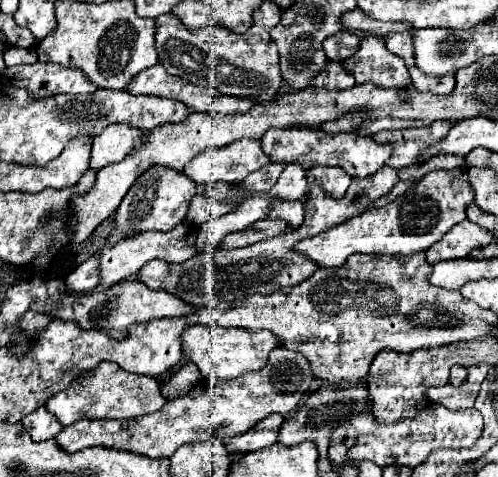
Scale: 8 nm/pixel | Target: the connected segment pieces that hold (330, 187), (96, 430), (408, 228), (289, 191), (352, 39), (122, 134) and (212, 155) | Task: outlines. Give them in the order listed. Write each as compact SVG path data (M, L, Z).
M314 164L312 170L308 172L308 182L320 182L324 190L328 190L328 194L342 198L344 192L350 186L352 176L346 174L344 170L340 170L340 166L322 166L322 164Z
M274 348L262 370L248 372L232 382L218 384L202 380L186 396L168 400L158 412L134 420L78 420L68 428L62 428L54 440L68 454L90 446L106 446L150 458L170 458L182 444L202 442L208 438L228 444L230 438L244 434L244 430L250 430L272 412L294 412L310 390L312 380L314 374L308 360L288 348Z
M464 168L454 170L432 170L412 190L398 196L394 202L382 208L370 208L364 214L334 226L332 230L320 232L312 238L300 240L296 250L312 258L318 266L342 266L350 254L388 254L388 256L410 256L424 252L428 246L438 242L448 228L466 220L466 208L474 202L472 188L468 186L468 174Z
M290 162L280 174L276 186L270 190L270 194L276 194L276 198L302 198L304 192L306 192L306 170L298 162Z
M340 30L324 40L324 52L332 62L344 62L344 58L356 54L358 46L360 38L348 30Z
M110 124L94 138L90 168L100 170L122 160L126 154L130 154L130 150L134 150L134 146L140 146L144 142L146 134L148 130L130 124Z
M242 138L222 148L204 150L188 166L184 174L196 184L208 186L210 182L242 182L250 172L256 172L270 164L270 158L262 152L260 140Z

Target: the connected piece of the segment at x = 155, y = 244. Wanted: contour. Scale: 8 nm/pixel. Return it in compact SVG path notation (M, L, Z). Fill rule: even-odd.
M182 222L182 224L178 224L176 228L172 228L168 232L144 232L136 238L124 238L114 246L104 244L96 252L98 262L100 262L98 264L98 268L100 268L100 286L110 288L112 284L120 282L120 280L126 280L126 278L138 274L140 268L146 262L154 260L154 258L160 258L160 260L166 260L166 262L176 262L176 264L192 258L196 254L196 246L194 246L196 244L196 230L198 228L194 224Z

